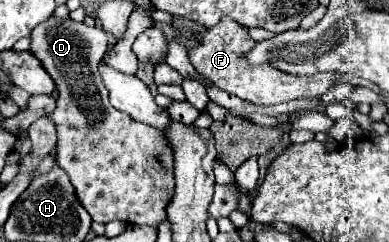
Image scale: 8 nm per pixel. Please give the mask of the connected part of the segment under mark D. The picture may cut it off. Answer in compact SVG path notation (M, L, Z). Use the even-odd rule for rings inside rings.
M49 16L31 32L29 52L43 64L57 86L57 108L49 114L59 134L57 164L67 172L75 196L95 222L121 220L129 224L159 226L165 218L165 208L173 196L173 154L167 148L165 136L147 124L131 120L109 104L107 88L99 74L99 64L107 52L107 34L99 26L87 26L73 18Z

